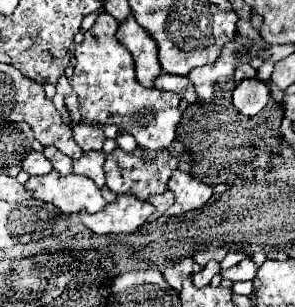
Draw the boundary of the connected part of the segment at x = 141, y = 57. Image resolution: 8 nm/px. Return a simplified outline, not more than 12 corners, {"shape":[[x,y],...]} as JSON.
{"shape":[[133,16],[117,40],[135,60],[137,82],[151,88],[161,74],[157,44]]}

